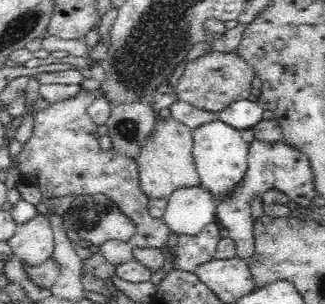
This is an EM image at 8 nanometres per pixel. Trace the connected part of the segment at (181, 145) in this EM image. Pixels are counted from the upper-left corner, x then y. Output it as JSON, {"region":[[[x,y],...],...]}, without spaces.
{"region":[[[158,117],[153,132],[142,143],[141,150],[135,157],[140,187],[149,199],[169,199],[176,188],[200,185],[193,156],[193,143],[192,128],[174,118]]]}

